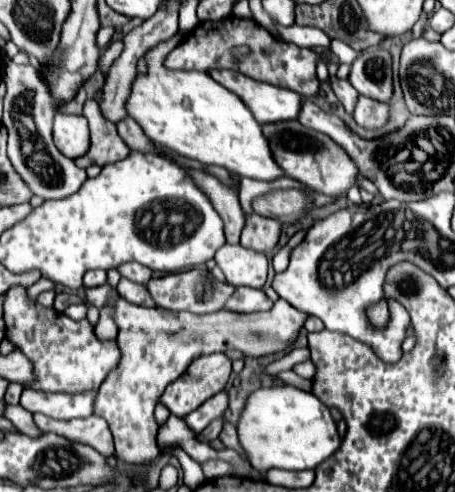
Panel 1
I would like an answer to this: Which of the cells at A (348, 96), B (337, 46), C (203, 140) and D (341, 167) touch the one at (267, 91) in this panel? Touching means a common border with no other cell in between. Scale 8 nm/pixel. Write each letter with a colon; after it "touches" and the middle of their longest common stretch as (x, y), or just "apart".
A: apart
B: apart
C: touches (236, 95)
D: touches (279, 121)

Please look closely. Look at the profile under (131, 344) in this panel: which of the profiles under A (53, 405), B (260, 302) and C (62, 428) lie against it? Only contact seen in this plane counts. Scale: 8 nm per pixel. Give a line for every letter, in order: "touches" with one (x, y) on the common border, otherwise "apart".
A: touches (93, 402)
B: touches (249, 312)
C: touches (109, 430)

